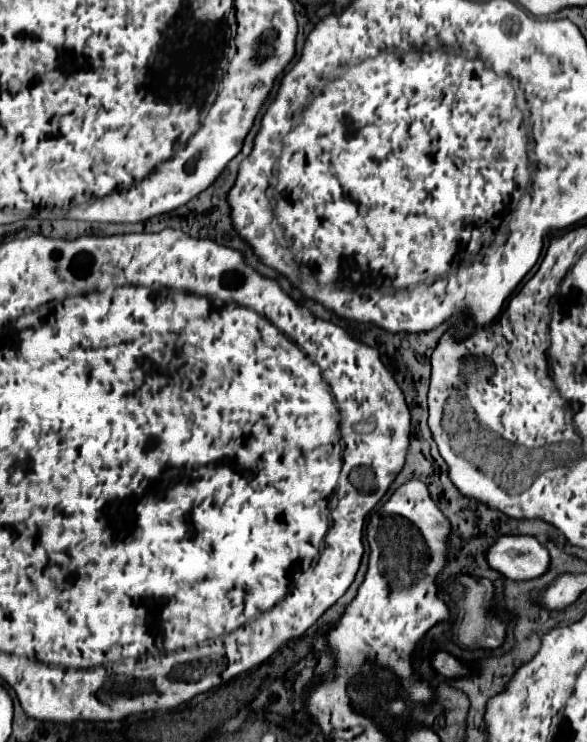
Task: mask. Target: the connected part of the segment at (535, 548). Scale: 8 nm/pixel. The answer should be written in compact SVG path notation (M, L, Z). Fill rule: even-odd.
M501 535L485 549L491 569L507 579L525 581L539 577L549 567L549 553L529 535Z

